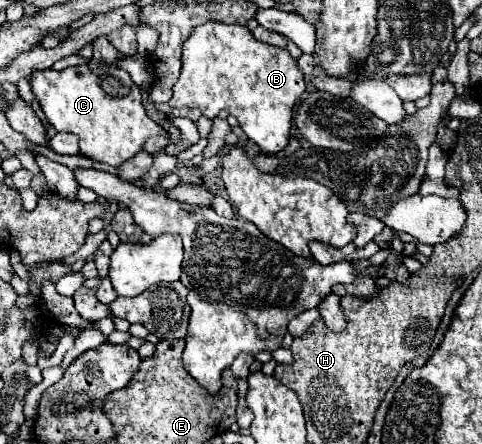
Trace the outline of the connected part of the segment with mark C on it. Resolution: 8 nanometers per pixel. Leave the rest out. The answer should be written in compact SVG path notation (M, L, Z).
M86 65L68 67L64 71L44 69L30 75L30 85L56 131L76 133L80 137L80 153L94 161L120 167L142 149L142 143L150 135L166 135L166 131L146 115L140 87L118 67L108 65L102 67L102 71Z

